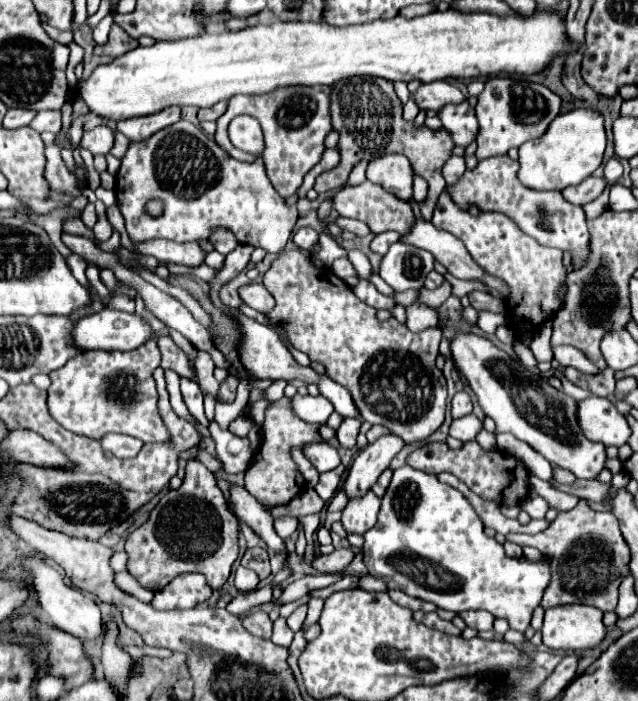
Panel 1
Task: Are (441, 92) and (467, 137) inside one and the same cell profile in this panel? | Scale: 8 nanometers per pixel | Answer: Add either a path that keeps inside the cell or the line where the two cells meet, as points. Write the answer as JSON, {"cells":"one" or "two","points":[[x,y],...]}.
{"cells":"two","points":[[438,113],[442,108],[444,108],[444,106],[447,106],[448,104],[458,105],[466,101]]}

